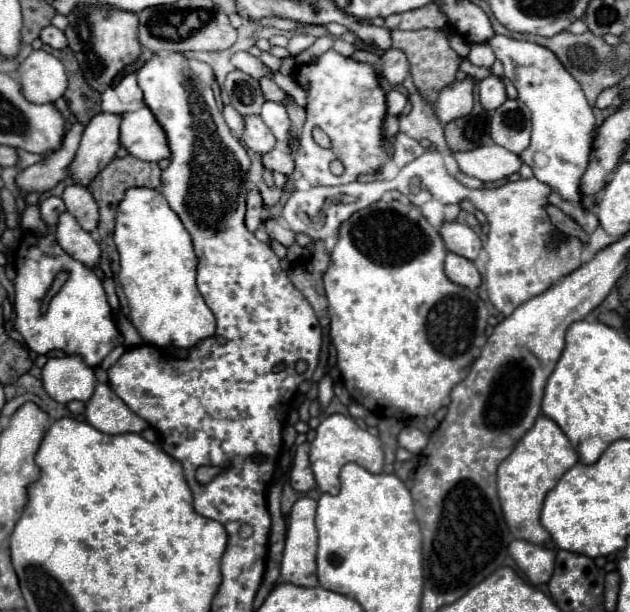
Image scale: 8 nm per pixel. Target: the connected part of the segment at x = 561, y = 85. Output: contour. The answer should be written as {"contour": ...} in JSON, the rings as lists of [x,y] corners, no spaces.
{"contour":[[[494,35],[494,39],[488,41],[492,51],[496,53],[496,59],[504,65],[504,77],[512,81],[512,85],[518,89],[518,99],[526,103],[526,107],[532,113],[532,143],[526,151],[520,153],[522,163],[530,165],[534,171],[534,177],[554,189],[562,195],[566,201],[580,201],[580,177],[588,167],[588,155],[594,139],[596,119],[592,113],[592,107],[588,105],[582,87],[578,87],[578,81],[558,63],[558,57],[548,47],[542,47],[532,41],[516,41],[506,35]]]}

